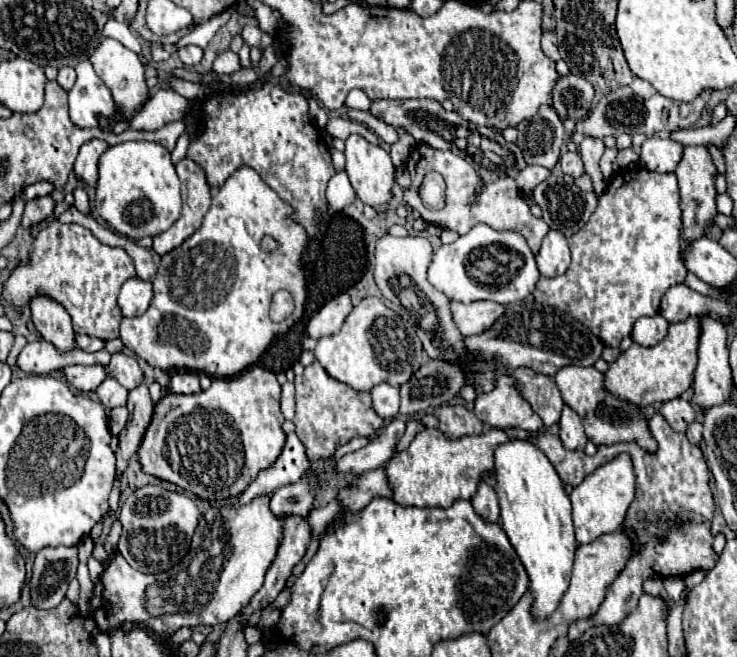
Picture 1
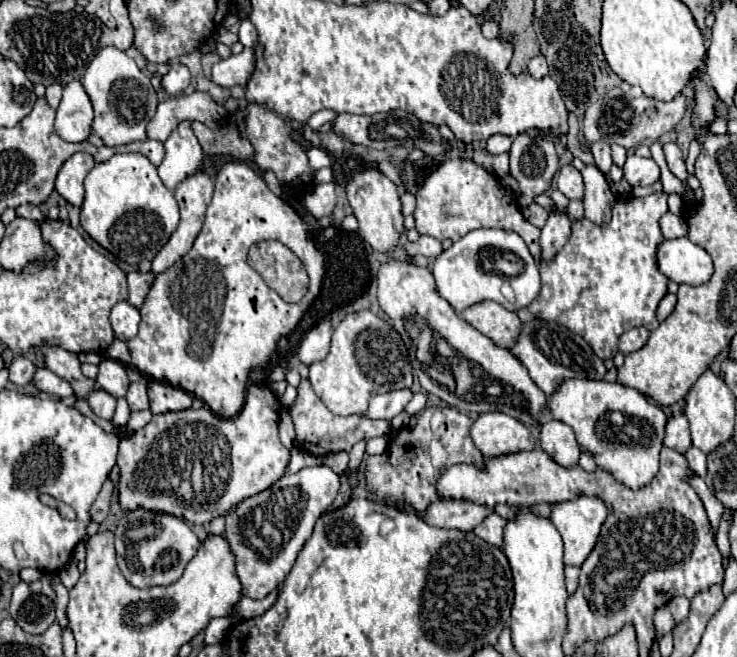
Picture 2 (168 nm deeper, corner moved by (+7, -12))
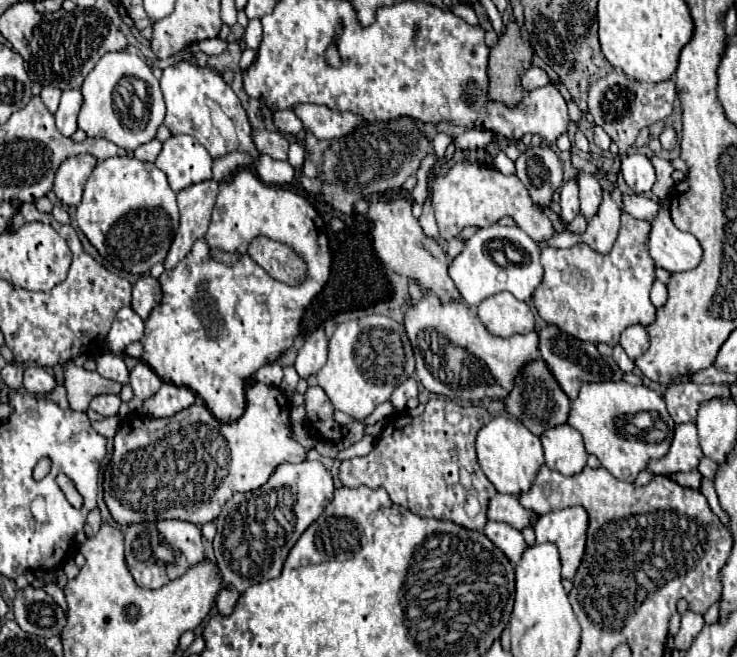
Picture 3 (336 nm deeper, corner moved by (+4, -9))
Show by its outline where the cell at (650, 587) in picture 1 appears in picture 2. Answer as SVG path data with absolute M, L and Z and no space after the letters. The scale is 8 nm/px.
M660 606L656 612L654 612L654 626L656 626L656 640L660 640L664 634L668 634L672 628L674 628L674 618L672 614L668 612L666 606Z

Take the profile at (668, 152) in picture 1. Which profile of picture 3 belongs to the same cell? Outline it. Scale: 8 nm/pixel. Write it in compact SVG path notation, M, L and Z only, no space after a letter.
M633 153L621 159L621 169L624 181L633 193L647 193L655 183L655 169L645 155Z

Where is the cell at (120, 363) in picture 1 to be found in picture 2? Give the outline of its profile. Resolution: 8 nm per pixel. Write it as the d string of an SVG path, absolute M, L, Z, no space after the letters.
M104 358L100 362L100 372L98 372L96 382L100 384L102 390L106 390L108 394L112 394L114 398L126 396L128 386L130 386L124 364L120 364L116 360L110 360L110 358Z

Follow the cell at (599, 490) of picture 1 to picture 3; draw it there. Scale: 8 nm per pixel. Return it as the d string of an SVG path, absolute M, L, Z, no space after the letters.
M567 507L541 515L535 525L535 543L555 543L561 557L561 579L573 579L585 549L589 515L581 507Z

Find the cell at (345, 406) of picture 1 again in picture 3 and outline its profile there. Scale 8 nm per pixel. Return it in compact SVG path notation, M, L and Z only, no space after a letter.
M309 387L307 389L305 409L307 409L307 421L319 439L333 441L333 443L341 441L343 429L333 419L333 405L321 387Z

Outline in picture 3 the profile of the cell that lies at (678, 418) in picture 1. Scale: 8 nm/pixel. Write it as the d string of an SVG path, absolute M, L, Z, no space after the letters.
M683 423L675 427L675 437L673 437L669 453L661 459L649 461L645 471L659 473L659 475L669 475L675 471L693 471L697 469L701 457L703 453L699 447L695 423Z

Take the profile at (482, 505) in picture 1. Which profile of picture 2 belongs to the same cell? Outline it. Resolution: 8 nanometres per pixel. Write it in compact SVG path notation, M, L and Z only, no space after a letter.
M492 512L474 528L474 534L486 540L488 544L502 548L502 524L506 524L506 518Z

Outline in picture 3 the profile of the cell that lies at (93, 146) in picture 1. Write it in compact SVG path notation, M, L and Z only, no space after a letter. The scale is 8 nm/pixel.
M87 153L69 157L61 163L61 167L57 169L57 175L55 175L53 191L63 205L69 207L69 205L81 203L83 187L95 165L97 165L97 159Z

